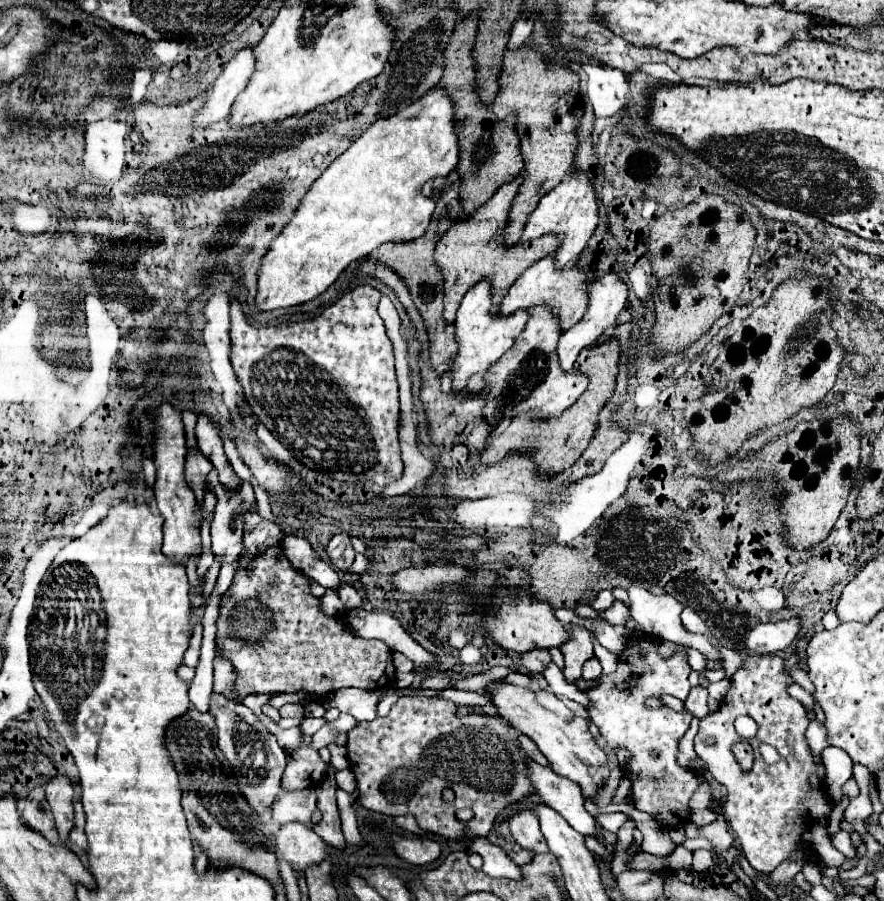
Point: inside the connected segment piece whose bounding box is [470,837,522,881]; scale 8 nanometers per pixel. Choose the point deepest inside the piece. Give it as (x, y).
(496, 863)

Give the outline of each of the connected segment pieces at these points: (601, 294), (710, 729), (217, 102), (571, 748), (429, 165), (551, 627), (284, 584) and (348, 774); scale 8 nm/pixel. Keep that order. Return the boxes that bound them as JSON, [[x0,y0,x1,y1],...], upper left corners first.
[[556,273,628,373],[694,655,846,873],[192,49,256,129],[488,681,610,801],[258,89,458,313],[486,587,570,653],[216,557,394,697],[335,768,356,793]]

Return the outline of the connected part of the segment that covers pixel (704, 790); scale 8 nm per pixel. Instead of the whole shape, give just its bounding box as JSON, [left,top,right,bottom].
[690,781,712,809]

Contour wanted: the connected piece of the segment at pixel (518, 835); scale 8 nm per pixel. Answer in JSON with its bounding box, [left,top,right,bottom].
[510,811,548,853]

